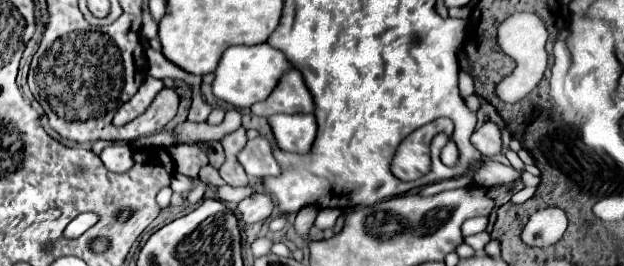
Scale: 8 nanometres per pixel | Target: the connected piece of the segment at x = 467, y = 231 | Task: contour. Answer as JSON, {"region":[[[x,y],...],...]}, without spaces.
{"region":[[[474,217],[474,219],[468,219],[468,221],[464,223],[464,227],[462,227],[464,237],[484,231],[484,229],[486,229],[486,225],[488,225],[488,219],[486,219],[486,217]]]}

